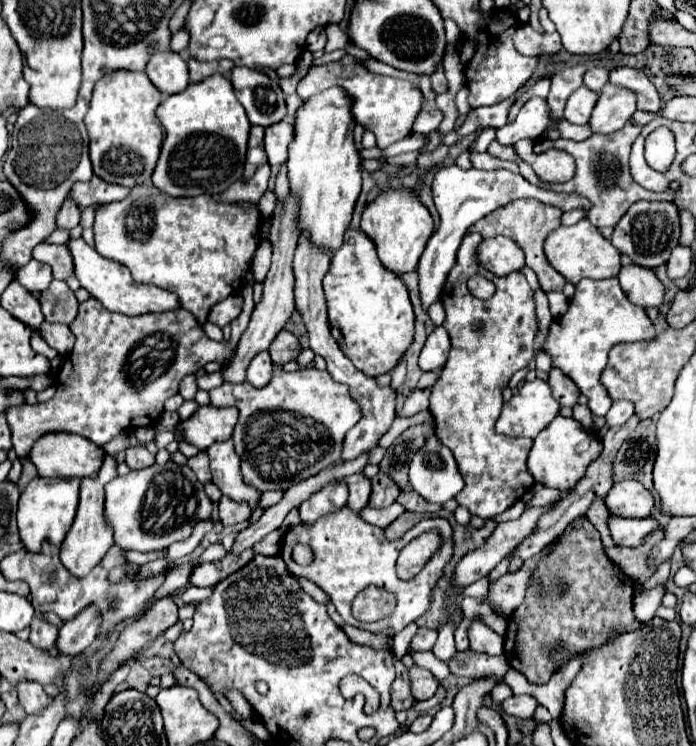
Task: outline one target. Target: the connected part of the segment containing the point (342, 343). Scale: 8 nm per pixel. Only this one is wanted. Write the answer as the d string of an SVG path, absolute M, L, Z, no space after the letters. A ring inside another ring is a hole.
M351 229L345 233L343 247L333 255L331 269L323 279L323 289L329 307L331 335L337 341L343 355L349 357L351 363L367 377L379 377L383 373L391 373L413 343L413 307L403 281L395 273L383 269L375 253L375 247L367 241L365 233Z

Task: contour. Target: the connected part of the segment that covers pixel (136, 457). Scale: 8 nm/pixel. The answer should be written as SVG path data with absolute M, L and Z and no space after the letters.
M133 447L125 453L125 463L131 467L131 469L145 469L149 465L155 463L155 455L151 455L145 447Z

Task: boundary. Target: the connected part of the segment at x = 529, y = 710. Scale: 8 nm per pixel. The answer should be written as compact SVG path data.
M519 695L519 697L509 697L501 703L501 709L509 715L515 715L515 717L523 717L523 719L529 719L533 715L537 707L537 701L529 695Z

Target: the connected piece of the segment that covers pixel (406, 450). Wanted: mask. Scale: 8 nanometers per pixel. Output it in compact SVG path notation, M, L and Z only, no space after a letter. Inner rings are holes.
M433 421L427 425L409 427L405 433L401 433L393 441L393 445L385 451L383 461L379 463L379 469L385 475L389 475L401 491L409 483L407 473L409 473L411 457L415 455L415 449L419 449L419 445L423 445L423 437L427 437L427 433L433 433Z

